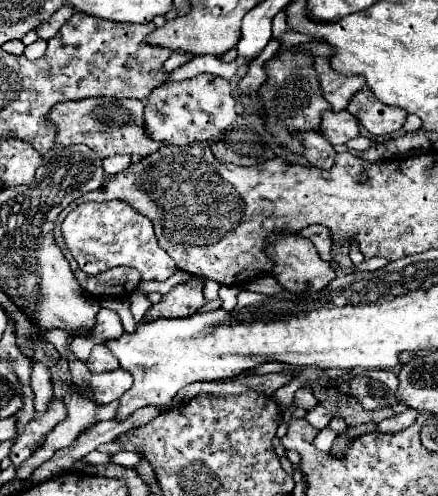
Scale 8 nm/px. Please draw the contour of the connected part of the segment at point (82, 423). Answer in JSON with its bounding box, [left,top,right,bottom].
[16,385,117,480]

